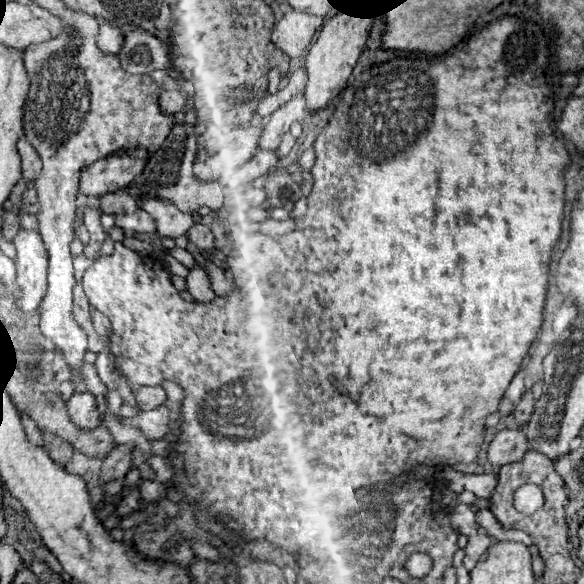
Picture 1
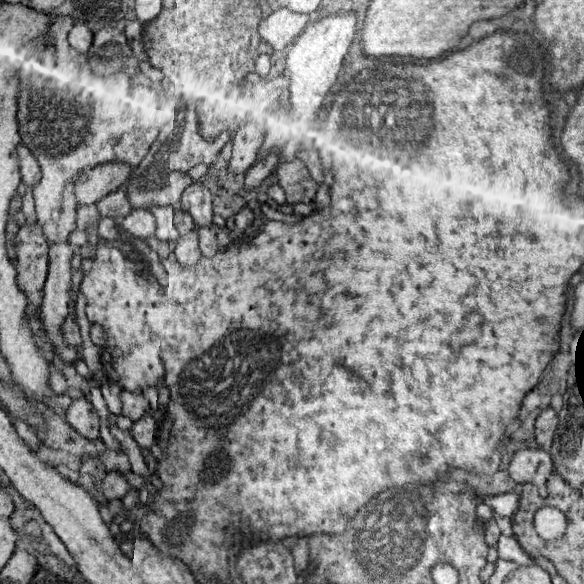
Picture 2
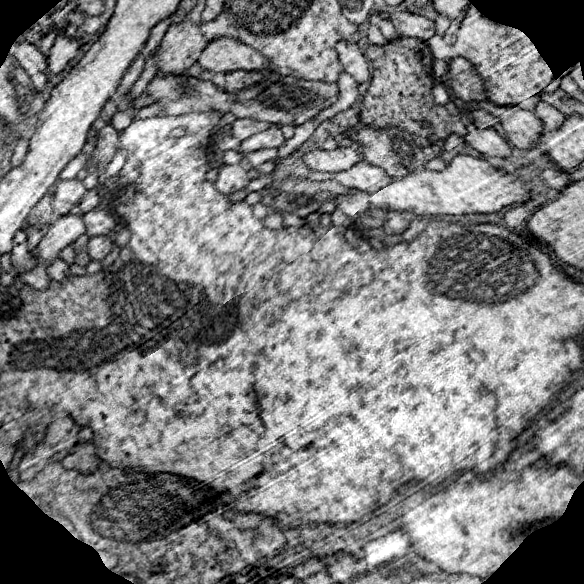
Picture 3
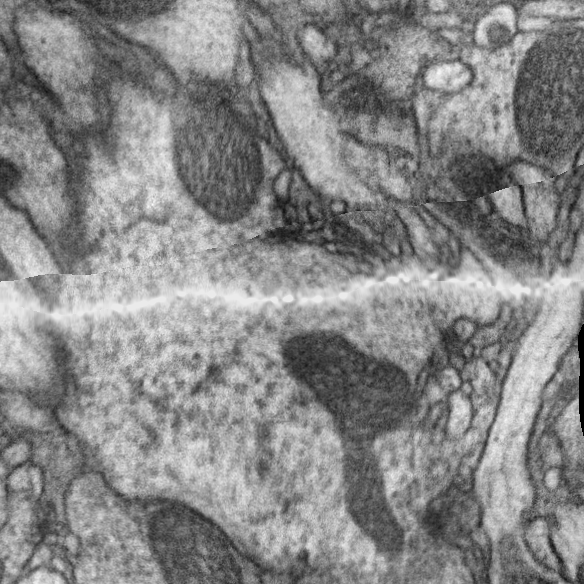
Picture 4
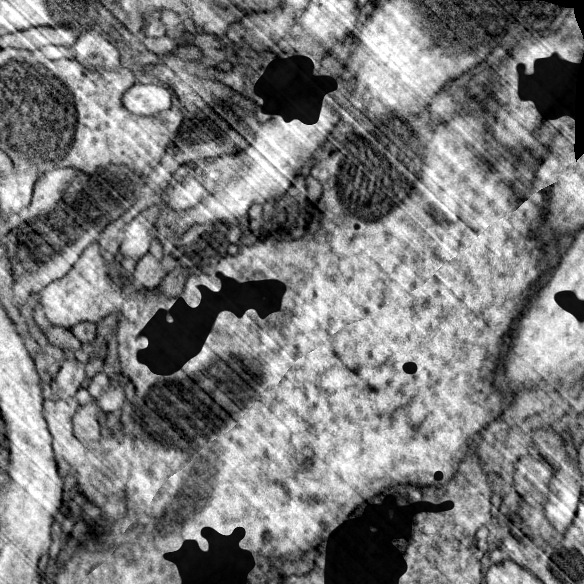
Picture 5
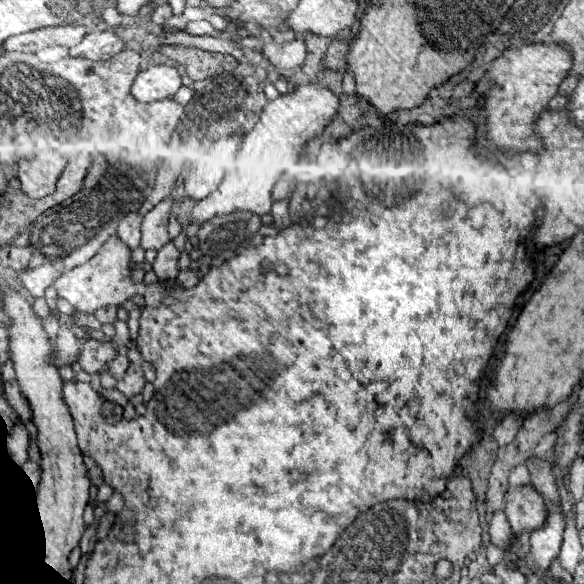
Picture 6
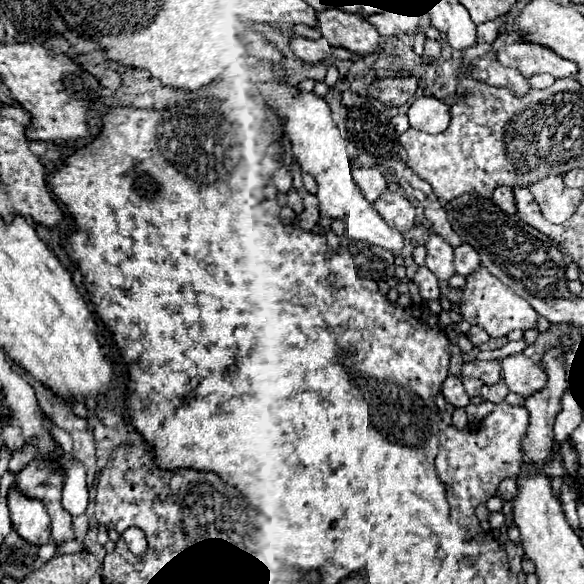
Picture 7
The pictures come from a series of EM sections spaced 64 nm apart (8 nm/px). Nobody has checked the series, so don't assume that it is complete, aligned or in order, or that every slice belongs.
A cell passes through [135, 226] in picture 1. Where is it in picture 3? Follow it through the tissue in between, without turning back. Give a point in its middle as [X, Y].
[242, 129]

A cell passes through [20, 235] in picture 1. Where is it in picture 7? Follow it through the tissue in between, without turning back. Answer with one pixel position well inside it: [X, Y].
[557, 202]

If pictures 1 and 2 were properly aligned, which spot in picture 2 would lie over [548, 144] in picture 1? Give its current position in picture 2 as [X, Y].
[556, 162]

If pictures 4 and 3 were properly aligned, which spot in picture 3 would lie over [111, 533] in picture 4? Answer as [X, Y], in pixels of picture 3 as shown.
[220, 541]

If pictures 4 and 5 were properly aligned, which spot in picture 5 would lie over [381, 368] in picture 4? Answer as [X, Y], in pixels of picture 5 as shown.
[175, 383]

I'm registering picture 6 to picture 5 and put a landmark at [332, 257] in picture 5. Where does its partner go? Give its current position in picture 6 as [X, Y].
[358, 246]

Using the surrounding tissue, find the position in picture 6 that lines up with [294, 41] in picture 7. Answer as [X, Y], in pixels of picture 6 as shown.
[299, 52]

